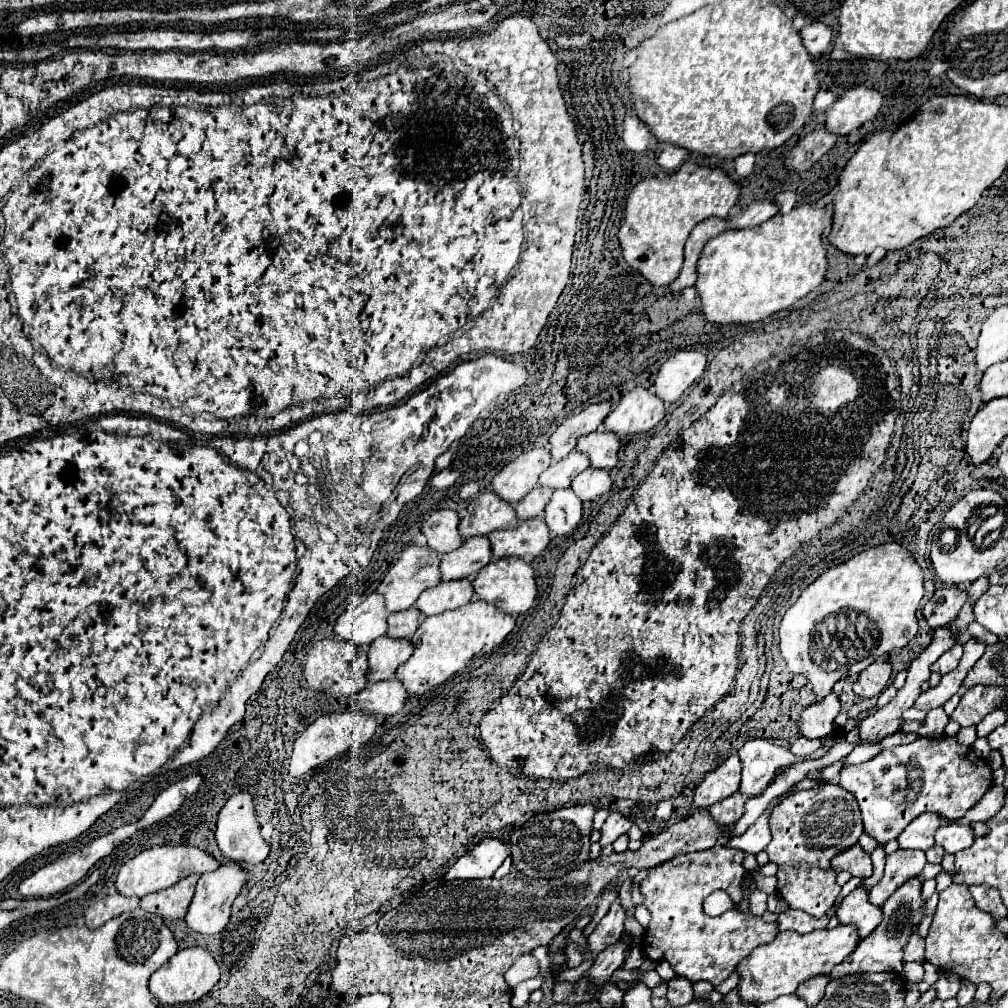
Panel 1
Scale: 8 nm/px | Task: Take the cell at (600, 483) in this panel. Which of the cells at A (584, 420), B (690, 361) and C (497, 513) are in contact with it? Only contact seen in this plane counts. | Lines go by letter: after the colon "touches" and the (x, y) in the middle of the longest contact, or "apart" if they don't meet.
A: apart
B: apart
C: apart

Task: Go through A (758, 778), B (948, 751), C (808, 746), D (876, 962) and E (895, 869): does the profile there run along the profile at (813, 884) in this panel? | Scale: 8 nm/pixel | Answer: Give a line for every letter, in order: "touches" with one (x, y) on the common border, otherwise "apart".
A: apart
B: touches (856, 803)
C: apart
D: apart
E: apart

